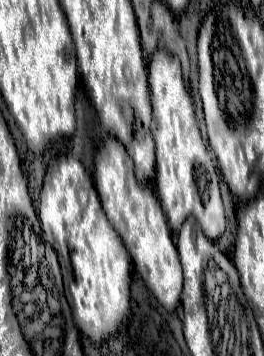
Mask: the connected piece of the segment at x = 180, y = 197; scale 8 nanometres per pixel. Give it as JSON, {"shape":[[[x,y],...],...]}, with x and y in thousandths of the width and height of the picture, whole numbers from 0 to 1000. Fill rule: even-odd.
{"shape":[[[591,143],[561,177],[568,278],[583,301],[583,396],[591,396],[591,497],[583,525],[636,615],[644,643],[667,654],[705,610],[735,610],[758,643],[818,677],[856,643],[848,581],[826,531],[826,492],[803,441],[765,396],[750,340],[735,323],[735,289],[697,250],[682,171],[629,143]]]}

